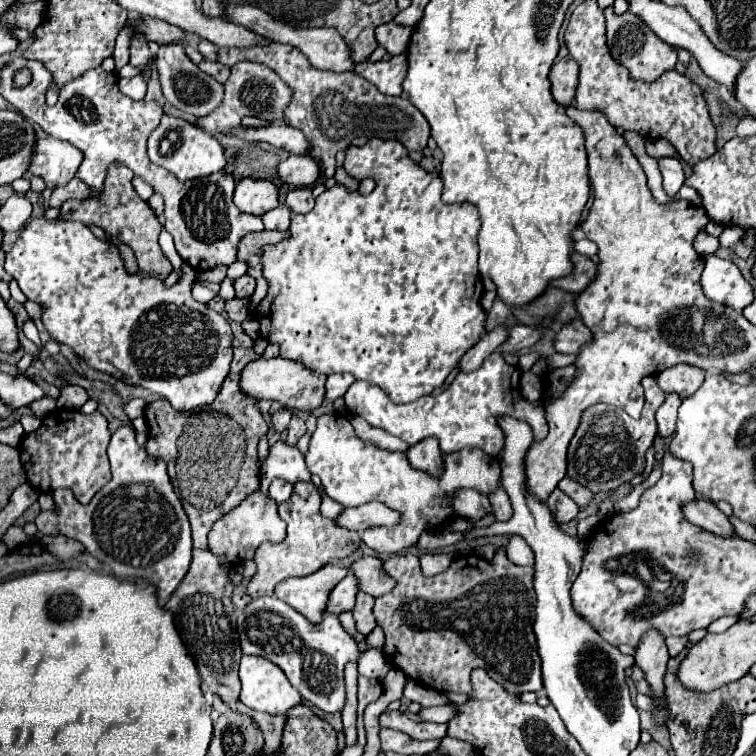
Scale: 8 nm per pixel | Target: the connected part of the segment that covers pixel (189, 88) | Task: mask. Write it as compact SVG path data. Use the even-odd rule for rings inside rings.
M160 46L158 54L156 54L156 66L160 72L160 82L162 82L162 92L166 96L166 100L188 114L194 114L196 118L206 116L210 112L214 112L214 108L218 108L222 104L222 94L224 94L224 86L218 84L210 74L202 72L184 52L182 46Z

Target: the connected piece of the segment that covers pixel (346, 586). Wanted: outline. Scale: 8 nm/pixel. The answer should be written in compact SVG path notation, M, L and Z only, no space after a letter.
M348 574L348 576L334 588L334 592L330 594L330 602L328 602L326 612L340 614L340 612L344 612L344 610L354 608L356 594L358 594L358 580L354 580L354 576Z

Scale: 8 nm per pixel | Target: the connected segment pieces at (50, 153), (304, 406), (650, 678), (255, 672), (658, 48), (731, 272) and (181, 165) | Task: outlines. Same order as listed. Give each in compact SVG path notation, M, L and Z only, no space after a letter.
M44 138L36 142L28 172L32 176L44 178L46 186L54 190L58 186L66 186L76 176L80 162L80 150L58 138Z
M256 358L254 362L246 364L240 372L240 388L246 396L254 400L278 400L288 410L302 410L314 412L324 400L324 382L326 376L314 374L298 362L290 362L286 358Z
M648 632L638 648L636 648L636 664L644 670L646 682L650 684L650 700L654 702L656 710L652 714L652 722L656 726L664 726L668 720L668 708L666 708L666 694L664 694L664 674L666 674L666 664L670 660L668 648L664 644L664 638L658 632Z
M242 656L240 660L240 700L252 710L266 714L286 714L302 702L298 690L290 686L286 674L266 658Z
M614 6L604 8L604 16L606 16L606 36L608 36L610 54L618 64L628 68L634 80L652 82L654 78L660 78L664 72L674 70L678 62L674 48L670 48L670 44L666 44L664 40L658 40L658 36L654 36L654 32L650 32L650 28L642 24L640 16L634 16L632 12L616 14Z
M716 254L704 256L704 262L706 266L702 272L702 288L708 300L726 304L736 312L744 310L754 300L752 284L742 276L736 264L732 264L730 260L722 260Z
M168 114L162 116L160 126L148 138L148 156L154 164L170 170L178 180L194 180L194 178L210 176L226 166L224 150L212 134L194 128L184 118L176 118Z

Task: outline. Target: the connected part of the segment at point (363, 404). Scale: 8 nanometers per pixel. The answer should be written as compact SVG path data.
M494 352L484 360L482 368L470 374L458 374L440 396L424 396L418 400L418 404L392 404L384 390L358 380L344 394L344 402L354 414L362 416L368 424L382 428L408 444L416 444L428 436L434 436L438 438L444 454L472 446L484 450L488 456L498 456L504 448L504 432L498 424L498 418L508 414L508 408L510 416L514 416L516 420L526 420L526 424L530 424L534 432L534 442L544 440L544 436L548 434L542 401L526 402L520 394L518 382L518 368L506 364L504 358Z

